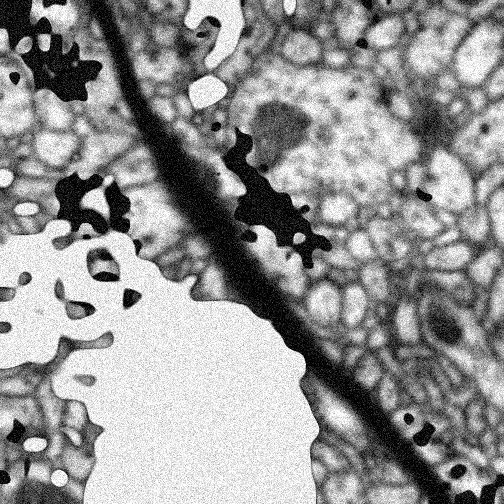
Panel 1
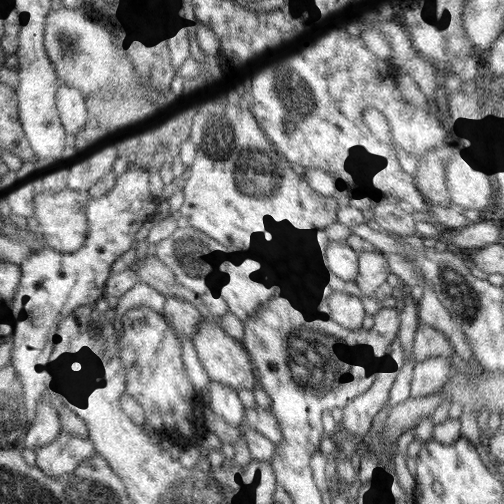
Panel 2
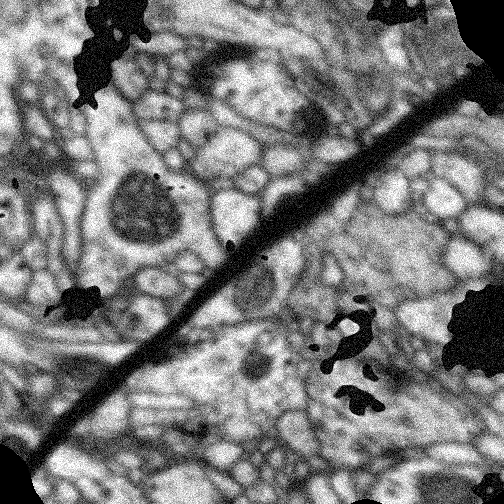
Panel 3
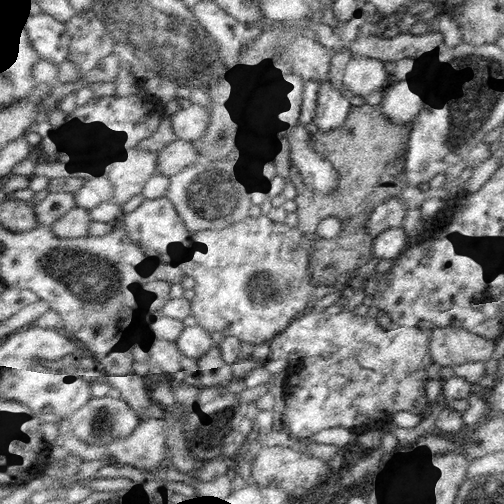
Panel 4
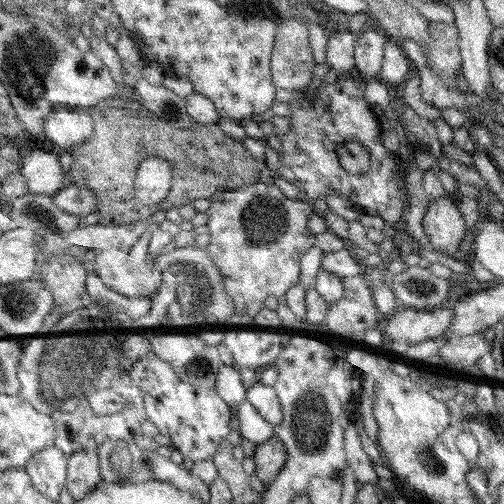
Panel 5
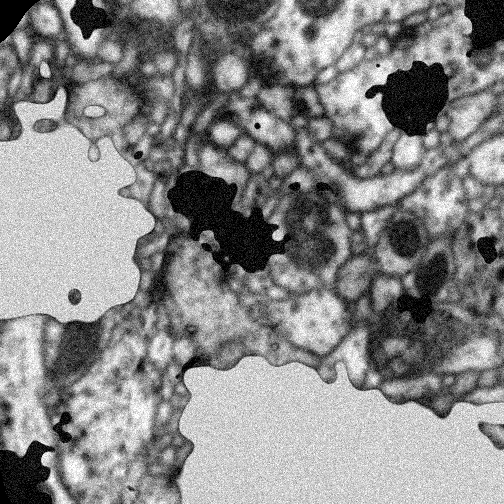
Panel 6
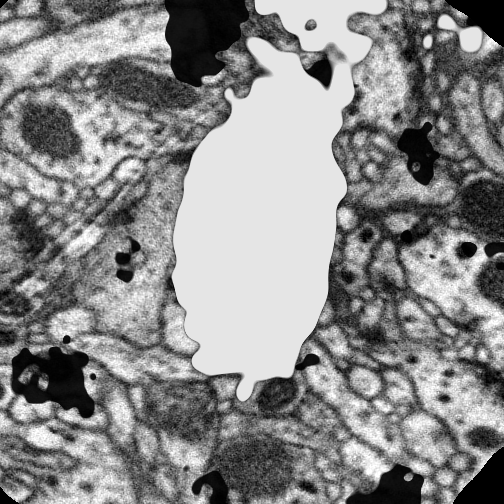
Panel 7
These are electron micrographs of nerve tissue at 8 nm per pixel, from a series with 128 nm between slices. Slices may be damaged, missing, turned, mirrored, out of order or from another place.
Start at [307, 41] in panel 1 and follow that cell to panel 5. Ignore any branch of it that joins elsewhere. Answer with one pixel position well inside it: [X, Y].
[294, 66]

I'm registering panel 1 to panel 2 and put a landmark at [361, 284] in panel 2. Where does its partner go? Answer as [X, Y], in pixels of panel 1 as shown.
[339, 328]

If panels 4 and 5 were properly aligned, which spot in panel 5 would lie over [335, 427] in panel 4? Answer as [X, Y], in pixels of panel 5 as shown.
[397, 164]

